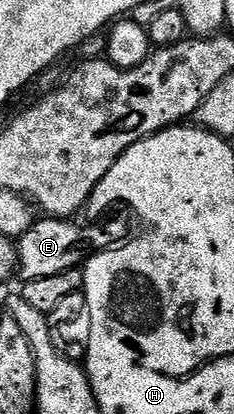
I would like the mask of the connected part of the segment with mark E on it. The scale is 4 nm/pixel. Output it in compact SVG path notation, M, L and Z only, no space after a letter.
M36 218L29 230L17 240L18 278L26 281L37 277L53 277L53 273L74 271L88 257L122 244L128 238L126 235L127 223L123 219L111 219L100 227L79 228L71 219Z

